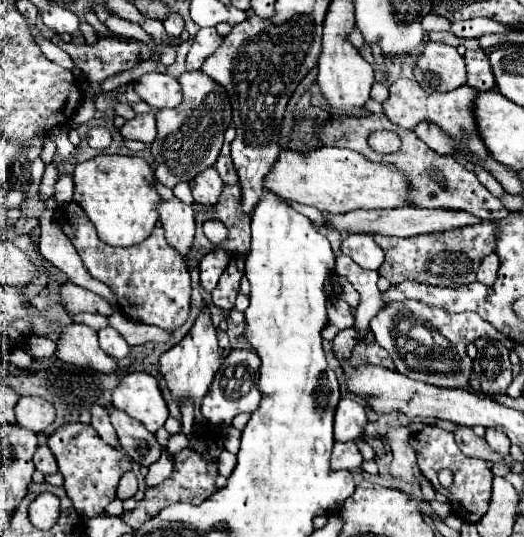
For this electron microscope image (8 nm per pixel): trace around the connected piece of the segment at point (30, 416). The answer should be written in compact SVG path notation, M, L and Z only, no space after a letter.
M22 396L16 404L16 422L34 432L44 432L54 418L54 406L40 396Z

